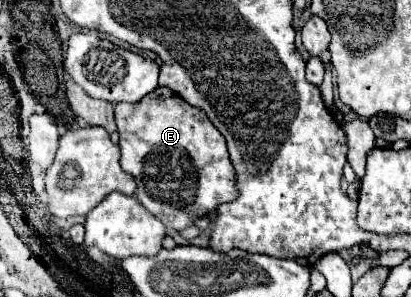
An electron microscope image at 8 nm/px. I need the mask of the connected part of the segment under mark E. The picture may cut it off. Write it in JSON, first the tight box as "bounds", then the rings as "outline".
{"bounds":[115,87,237,231],"outline":[[[157,87],[137,103],[117,103],[115,121],[119,131],[121,167],[137,181],[135,197],[149,213],[163,221],[165,227],[173,231],[191,227],[195,219],[205,217],[209,211],[215,211],[217,205],[233,201],[237,197],[235,171],[227,155],[225,139],[217,133],[217,129],[211,125],[211,121],[201,109],[187,105],[187,101],[183,101],[171,89]]]}

